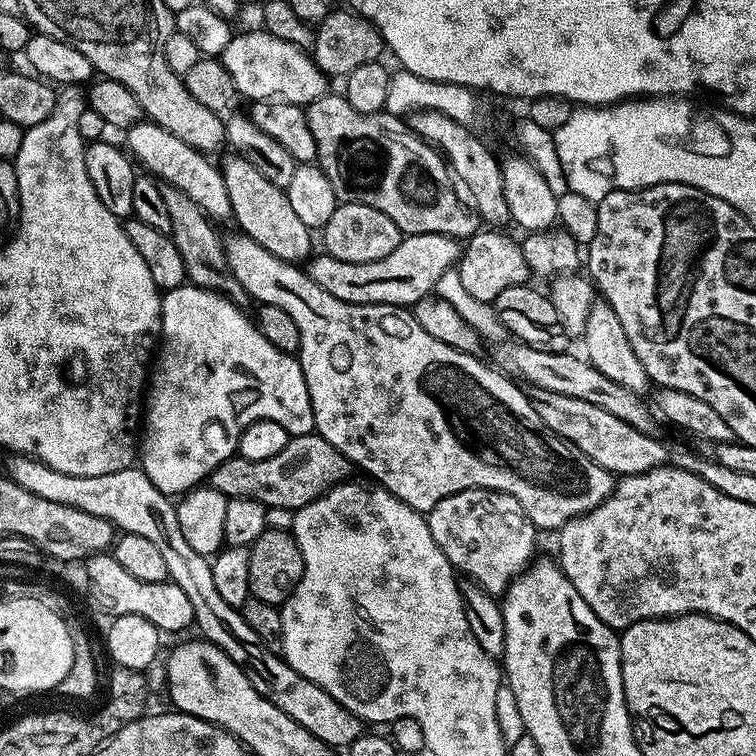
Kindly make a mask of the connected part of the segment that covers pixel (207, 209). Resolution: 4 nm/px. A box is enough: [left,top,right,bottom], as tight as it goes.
[127,122,232,222]

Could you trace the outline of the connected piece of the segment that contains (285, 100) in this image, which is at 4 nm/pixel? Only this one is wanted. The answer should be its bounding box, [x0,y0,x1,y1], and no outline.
[220,28,330,108]

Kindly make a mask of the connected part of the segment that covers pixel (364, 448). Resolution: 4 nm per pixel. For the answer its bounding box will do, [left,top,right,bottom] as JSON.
[224,235,614,530]

